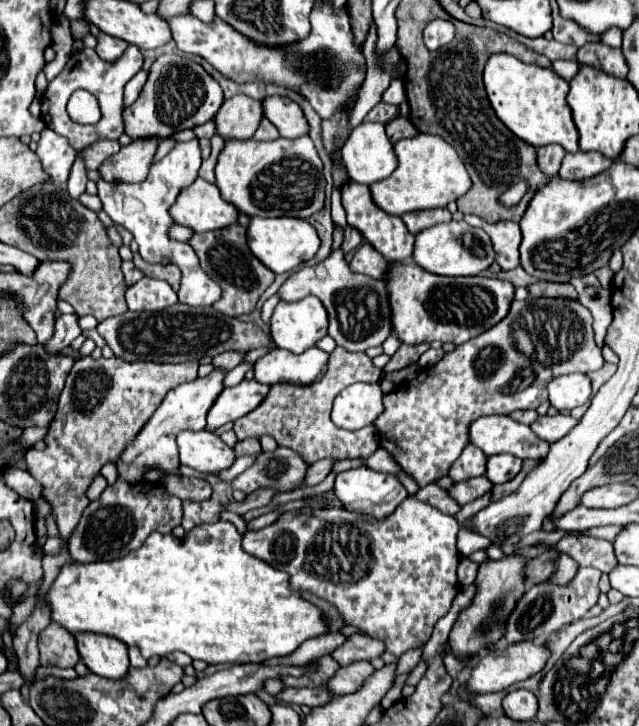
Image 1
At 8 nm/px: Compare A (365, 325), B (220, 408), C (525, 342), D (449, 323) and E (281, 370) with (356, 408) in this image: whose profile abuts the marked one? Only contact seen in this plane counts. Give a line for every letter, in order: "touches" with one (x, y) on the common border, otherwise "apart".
A: apart
B: apart
C: touches (383, 409)
D: apart
E: apart

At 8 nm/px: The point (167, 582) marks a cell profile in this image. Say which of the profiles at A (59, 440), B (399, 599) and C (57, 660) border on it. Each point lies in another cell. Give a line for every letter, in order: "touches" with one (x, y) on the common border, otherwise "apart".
A: touches (55, 578)
B: touches (270, 564)
C: touches (63, 627)

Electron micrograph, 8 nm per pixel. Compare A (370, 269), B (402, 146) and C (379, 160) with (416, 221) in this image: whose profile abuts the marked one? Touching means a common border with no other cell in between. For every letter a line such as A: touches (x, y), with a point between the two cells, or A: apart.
A: apart
B: touches (423, 209)
C: apart

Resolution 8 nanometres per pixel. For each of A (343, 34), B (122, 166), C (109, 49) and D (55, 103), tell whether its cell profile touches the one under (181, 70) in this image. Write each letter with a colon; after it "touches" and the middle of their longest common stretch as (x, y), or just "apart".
A: touches (186, 55)
B: touches (145, 138)
C: apart
D: touches (123, 119)

